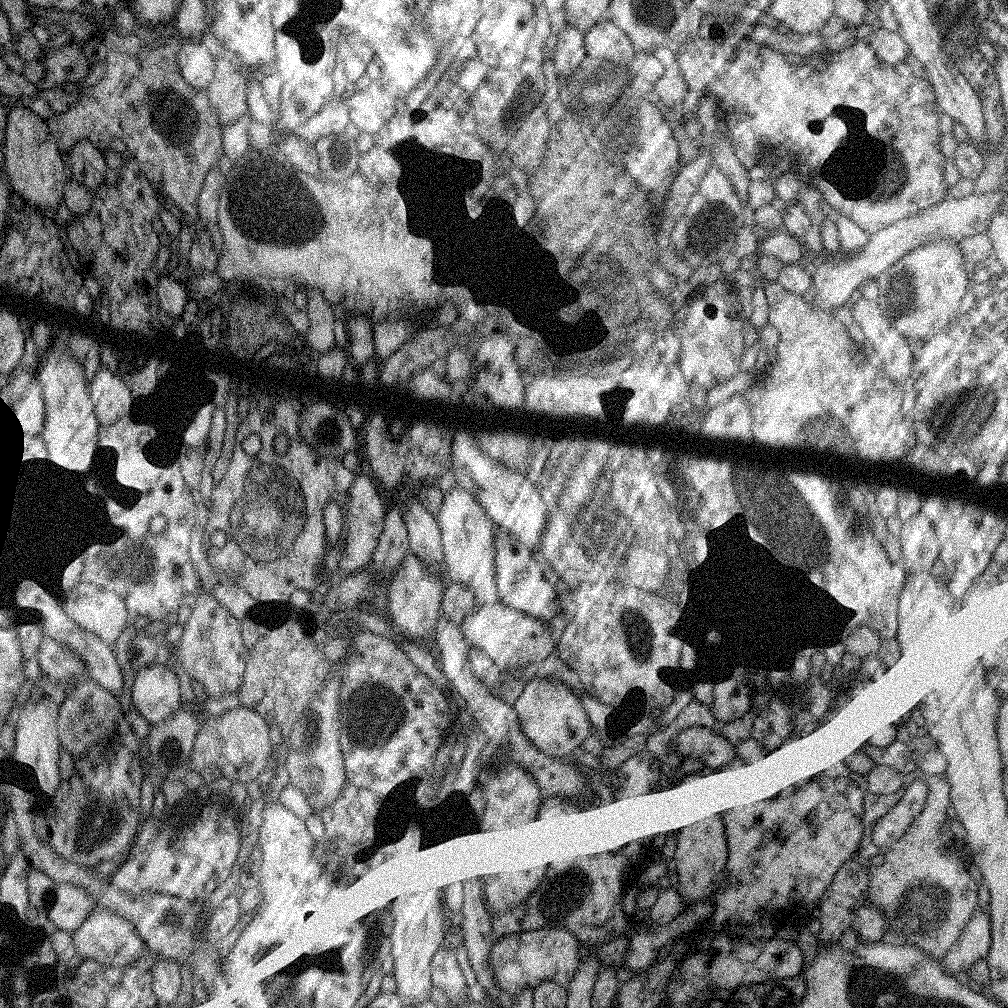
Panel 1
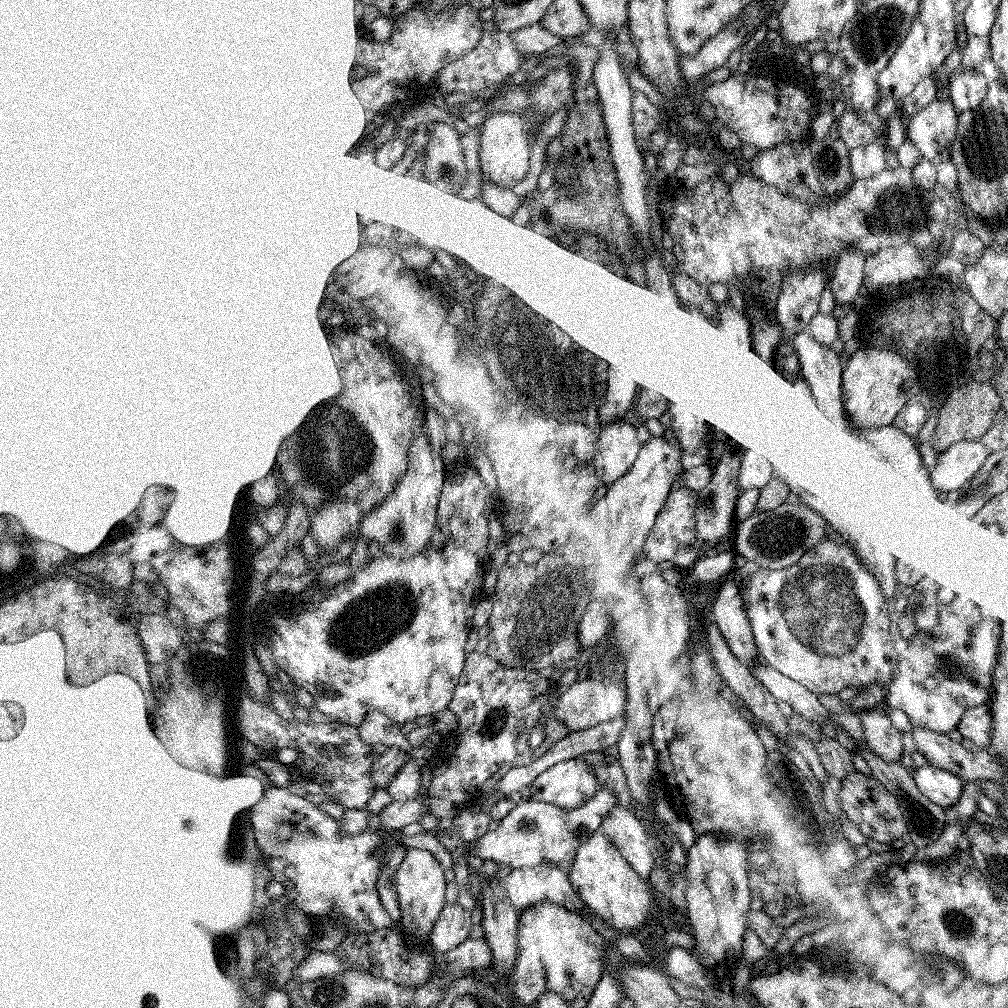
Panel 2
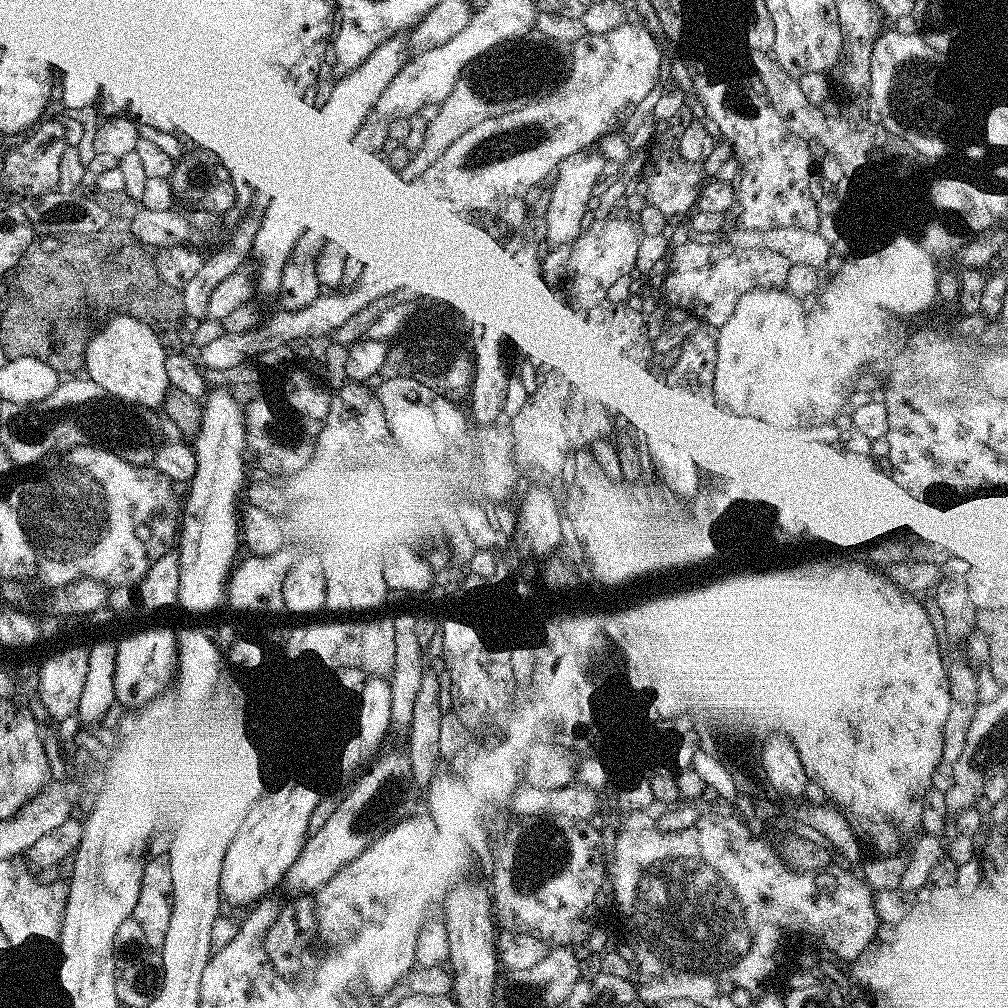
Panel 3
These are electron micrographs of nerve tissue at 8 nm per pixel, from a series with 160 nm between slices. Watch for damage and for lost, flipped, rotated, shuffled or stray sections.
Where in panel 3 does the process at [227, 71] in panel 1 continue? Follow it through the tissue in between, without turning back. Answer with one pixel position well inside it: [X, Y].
[117, 137]

